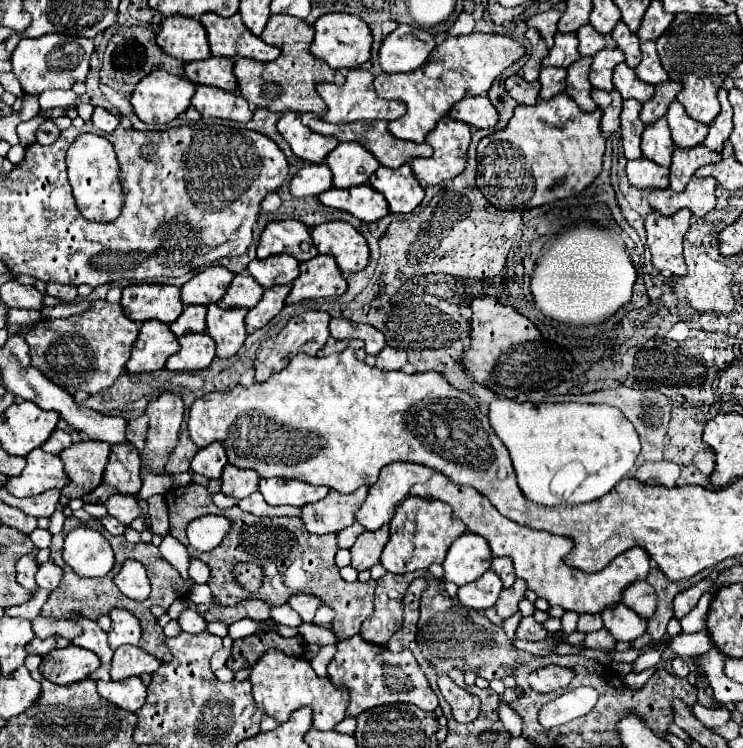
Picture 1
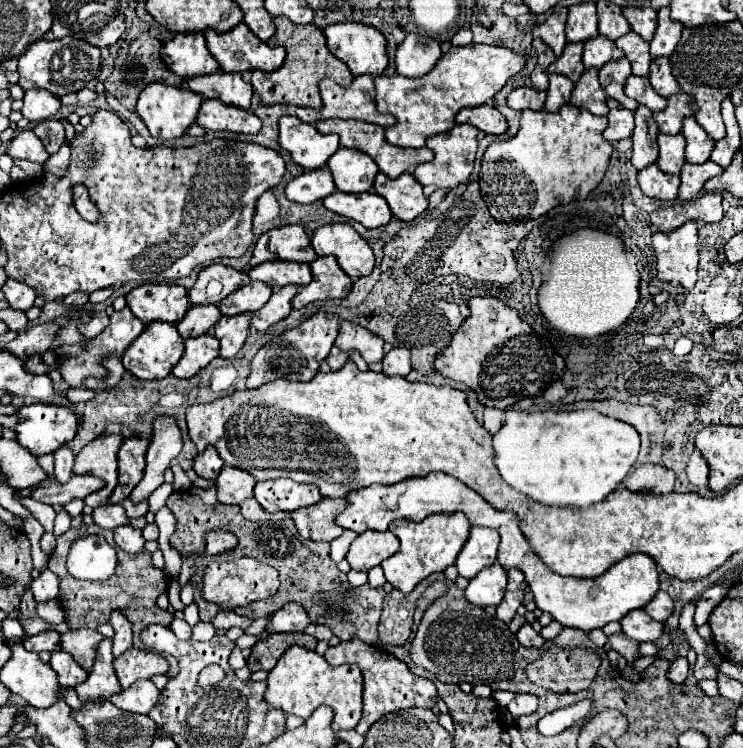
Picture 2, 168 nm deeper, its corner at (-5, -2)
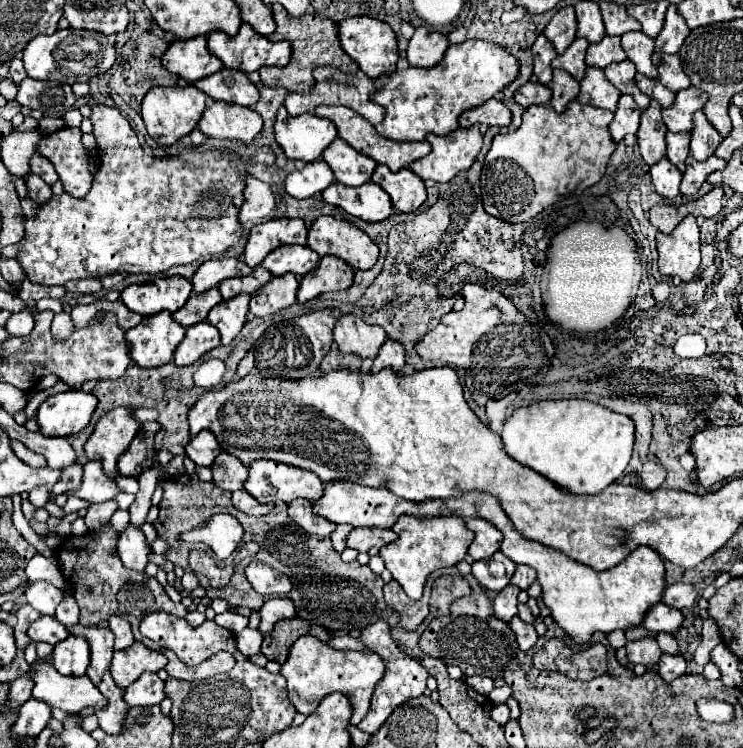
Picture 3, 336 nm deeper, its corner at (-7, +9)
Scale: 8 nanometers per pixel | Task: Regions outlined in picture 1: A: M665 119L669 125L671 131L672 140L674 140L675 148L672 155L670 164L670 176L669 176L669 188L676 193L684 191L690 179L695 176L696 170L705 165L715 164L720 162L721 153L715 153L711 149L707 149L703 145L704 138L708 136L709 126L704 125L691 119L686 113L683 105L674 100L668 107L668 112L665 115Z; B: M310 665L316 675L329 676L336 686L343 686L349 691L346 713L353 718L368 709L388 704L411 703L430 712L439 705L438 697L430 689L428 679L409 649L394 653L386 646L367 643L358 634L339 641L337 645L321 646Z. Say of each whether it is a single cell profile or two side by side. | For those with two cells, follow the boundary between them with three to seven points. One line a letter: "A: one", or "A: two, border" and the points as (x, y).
A: two, border (702, 144), (700, 143), (690, 148), (675, 146)
B: two, border (336, 645), (335, 652), (327, 663), (326, 671), (328, 675)

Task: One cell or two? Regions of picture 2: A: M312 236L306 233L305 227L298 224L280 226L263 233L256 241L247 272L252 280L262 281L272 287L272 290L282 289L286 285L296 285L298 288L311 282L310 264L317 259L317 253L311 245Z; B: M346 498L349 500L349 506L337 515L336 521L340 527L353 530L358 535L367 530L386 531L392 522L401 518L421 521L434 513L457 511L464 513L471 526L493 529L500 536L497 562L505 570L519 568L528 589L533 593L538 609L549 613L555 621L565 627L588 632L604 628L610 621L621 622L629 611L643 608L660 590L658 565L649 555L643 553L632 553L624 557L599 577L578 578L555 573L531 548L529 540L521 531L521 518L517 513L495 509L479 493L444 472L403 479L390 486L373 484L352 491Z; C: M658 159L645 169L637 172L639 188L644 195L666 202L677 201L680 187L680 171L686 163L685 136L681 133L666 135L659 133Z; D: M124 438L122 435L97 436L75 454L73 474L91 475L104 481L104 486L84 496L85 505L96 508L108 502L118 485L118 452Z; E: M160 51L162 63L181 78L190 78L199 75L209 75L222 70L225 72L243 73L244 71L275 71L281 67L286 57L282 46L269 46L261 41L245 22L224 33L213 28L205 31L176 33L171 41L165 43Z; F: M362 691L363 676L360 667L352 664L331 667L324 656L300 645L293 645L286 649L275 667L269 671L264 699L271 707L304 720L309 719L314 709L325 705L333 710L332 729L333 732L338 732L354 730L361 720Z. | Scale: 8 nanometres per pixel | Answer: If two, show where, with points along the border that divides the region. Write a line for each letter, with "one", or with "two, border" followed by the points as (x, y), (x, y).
A: two, border (309, 264), (307, 262), (277, 259), (268, 260), (249, 267)
B: one
C: two, border (655, 164), (664, 172), (679, 174)
D: one
E: two, border (202, 31), (208, 51), (216, 60), (220, 69)
F: one

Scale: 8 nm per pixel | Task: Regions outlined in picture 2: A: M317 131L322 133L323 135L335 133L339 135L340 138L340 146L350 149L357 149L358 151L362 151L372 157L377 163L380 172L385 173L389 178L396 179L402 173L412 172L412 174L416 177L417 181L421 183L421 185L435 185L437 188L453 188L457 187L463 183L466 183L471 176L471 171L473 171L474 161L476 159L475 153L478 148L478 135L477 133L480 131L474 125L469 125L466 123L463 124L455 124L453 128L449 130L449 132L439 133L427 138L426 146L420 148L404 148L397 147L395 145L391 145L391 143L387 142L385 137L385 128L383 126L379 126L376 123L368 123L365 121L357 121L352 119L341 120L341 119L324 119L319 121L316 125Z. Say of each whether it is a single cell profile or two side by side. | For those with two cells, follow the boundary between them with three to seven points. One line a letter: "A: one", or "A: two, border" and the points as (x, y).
A: two, border (426, 146), (432, 151), (433, 158), (430, 161), (421, 162), (411, 171)

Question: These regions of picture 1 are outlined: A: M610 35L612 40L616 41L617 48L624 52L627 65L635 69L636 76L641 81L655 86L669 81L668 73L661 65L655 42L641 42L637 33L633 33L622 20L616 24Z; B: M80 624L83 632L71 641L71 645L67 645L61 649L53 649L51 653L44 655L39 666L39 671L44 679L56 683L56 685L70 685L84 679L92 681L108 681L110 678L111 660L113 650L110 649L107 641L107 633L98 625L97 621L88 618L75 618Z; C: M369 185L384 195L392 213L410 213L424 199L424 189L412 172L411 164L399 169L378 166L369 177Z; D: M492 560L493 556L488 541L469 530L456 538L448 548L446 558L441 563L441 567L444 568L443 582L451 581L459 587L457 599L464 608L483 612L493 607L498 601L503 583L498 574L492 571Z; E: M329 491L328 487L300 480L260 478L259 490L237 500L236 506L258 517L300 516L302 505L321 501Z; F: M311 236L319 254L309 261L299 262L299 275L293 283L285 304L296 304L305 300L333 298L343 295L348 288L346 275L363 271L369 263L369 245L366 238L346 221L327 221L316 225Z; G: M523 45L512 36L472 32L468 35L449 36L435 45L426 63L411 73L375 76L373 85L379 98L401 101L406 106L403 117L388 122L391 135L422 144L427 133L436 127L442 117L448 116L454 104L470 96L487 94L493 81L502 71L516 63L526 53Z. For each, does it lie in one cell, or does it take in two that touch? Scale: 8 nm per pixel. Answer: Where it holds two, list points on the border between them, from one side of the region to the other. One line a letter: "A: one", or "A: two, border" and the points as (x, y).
A: two, border (641, 42), (641, 60), (635, 68)
B: two, border (71, 644), (87, 648), (99, 659), (99, 667), (86, 677)
C: one
D: two, border (490, 568), (471, 582), (459, 587)
E: two, border (259, 490), (263, 498), (273, 506), (290, 505), (300, 507)
F: two, border (319, 254), (330, 254), (338, 268), (345, 275)
G: one

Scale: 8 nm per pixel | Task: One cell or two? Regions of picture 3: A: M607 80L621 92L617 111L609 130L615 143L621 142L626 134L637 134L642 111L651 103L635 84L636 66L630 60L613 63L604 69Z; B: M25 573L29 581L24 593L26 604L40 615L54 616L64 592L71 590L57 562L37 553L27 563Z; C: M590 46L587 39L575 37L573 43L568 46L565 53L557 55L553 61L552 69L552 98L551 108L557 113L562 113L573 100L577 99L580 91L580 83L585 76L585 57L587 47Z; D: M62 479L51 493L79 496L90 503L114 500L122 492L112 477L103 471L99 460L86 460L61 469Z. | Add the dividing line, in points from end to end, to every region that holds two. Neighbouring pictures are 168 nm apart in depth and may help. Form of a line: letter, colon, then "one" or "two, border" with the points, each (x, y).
A: two, border (622, 95), (627, 93), (642, 110)
B: two, border (29, 583), (36, 580), (48, 581), (63, 592)
C: two, border (553, 69), (562, 69), (580, 82)
D: two, border (83, 462), (80, 486), (71, 493)

